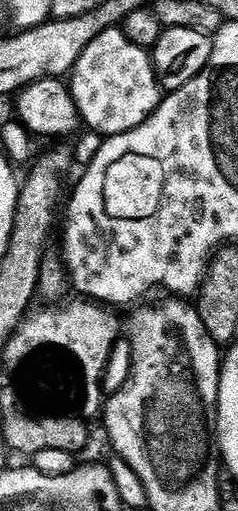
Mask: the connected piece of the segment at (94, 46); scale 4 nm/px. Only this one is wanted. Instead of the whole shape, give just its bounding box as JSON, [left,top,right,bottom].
[67,27,139,138]

